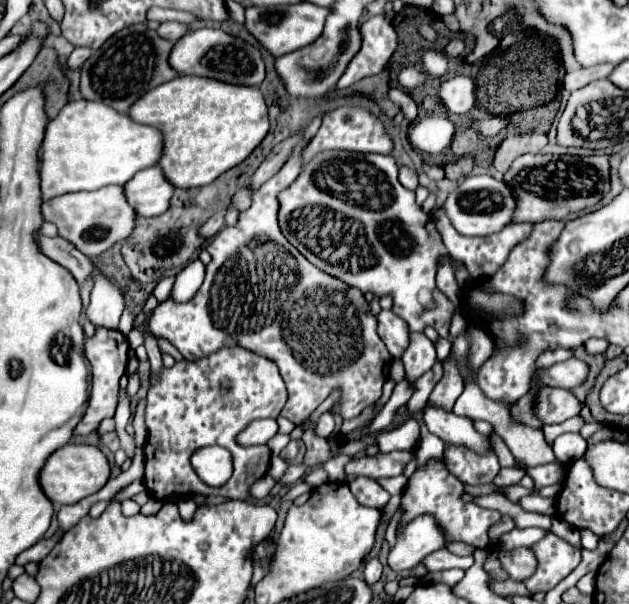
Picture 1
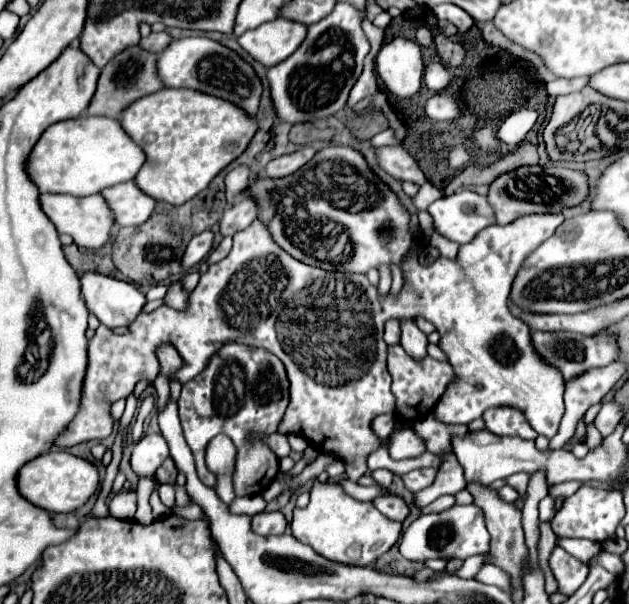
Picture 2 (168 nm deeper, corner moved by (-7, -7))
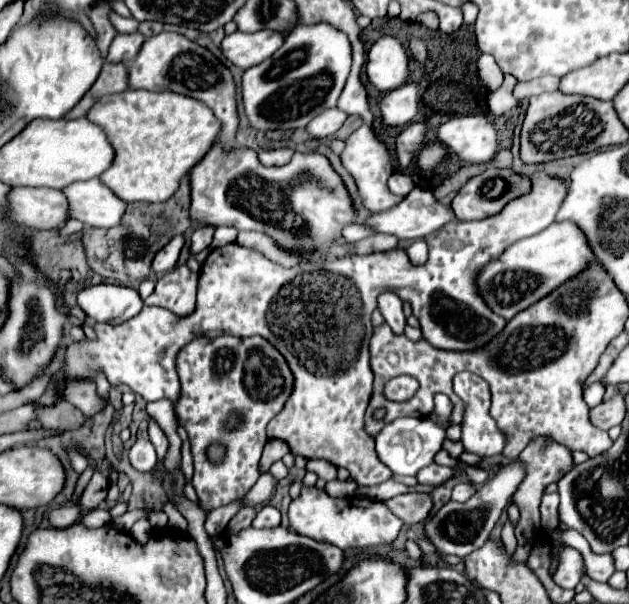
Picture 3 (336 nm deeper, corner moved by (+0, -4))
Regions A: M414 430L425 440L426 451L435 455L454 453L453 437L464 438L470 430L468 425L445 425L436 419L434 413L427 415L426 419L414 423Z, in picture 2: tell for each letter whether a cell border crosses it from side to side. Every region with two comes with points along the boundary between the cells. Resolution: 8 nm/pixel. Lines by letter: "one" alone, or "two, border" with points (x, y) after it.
A: one

